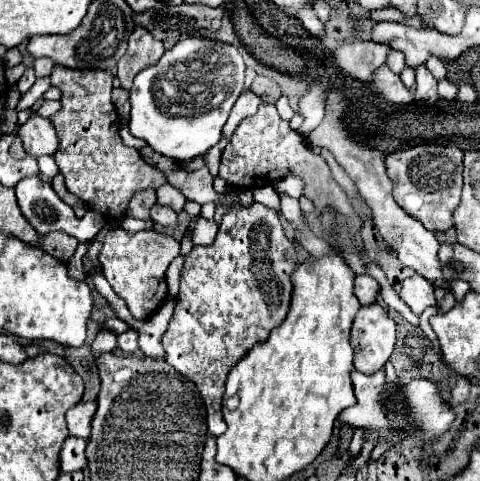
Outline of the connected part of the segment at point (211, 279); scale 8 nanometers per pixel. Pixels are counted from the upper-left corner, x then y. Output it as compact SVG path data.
M256 202L250 208L230 208L230 212L222 218L216 240L210 246L194 246L186 256L186 264L180 274L178 302L168 330L162 334L162 346L166 350L166 362L192 380L202 394L208 412L208 430L214 436L226 432L226 422L222 420L226 374L236 360L240 360L256 342L266 340L270 330L286 318L292 294L290 274L294 272L296 264L298 256L294 244L286 238L278 212Z

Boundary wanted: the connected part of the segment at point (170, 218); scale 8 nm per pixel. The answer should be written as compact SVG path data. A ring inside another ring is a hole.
M154 204L152 210L150 210L150 218L154 222L160 222L162 226L168 226L168 228L174 228L178 224L178 212L172 210L170 206L158 206L158 204Z

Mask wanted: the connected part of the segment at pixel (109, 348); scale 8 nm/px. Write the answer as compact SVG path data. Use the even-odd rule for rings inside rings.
M100 330L94 344L92 344L92 352L94 356L98 356L100 352L114 352L118 348L118 334L114 330Z

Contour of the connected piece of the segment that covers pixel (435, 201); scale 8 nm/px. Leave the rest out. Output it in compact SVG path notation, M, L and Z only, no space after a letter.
M414 146L386 156L388 176L394 182L394 200L428 230L444 232L454 226L454 210L462 192L462 150L458 146Z

